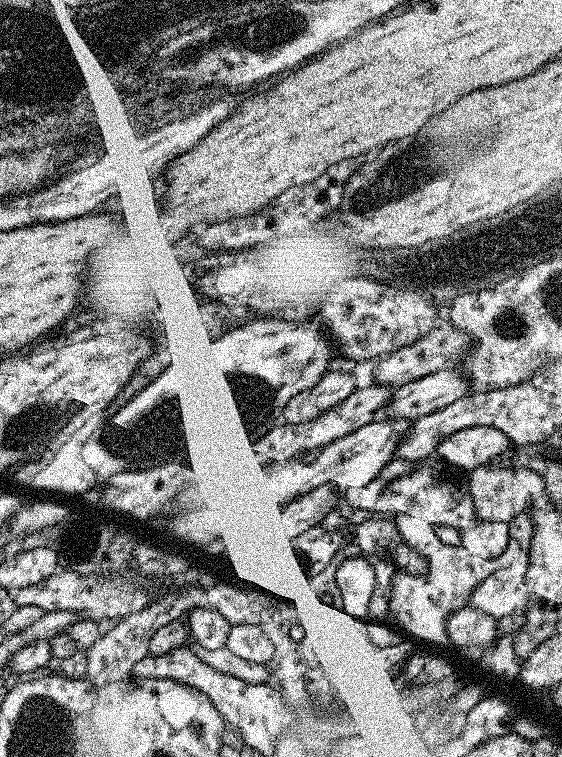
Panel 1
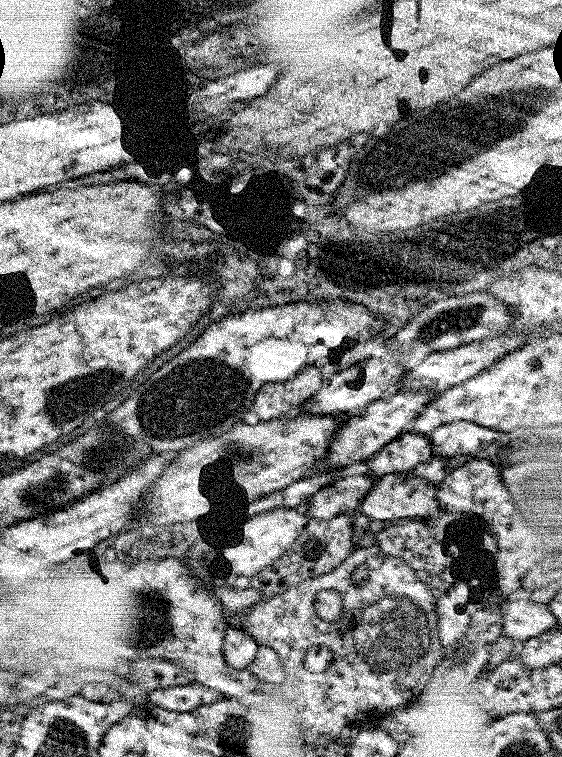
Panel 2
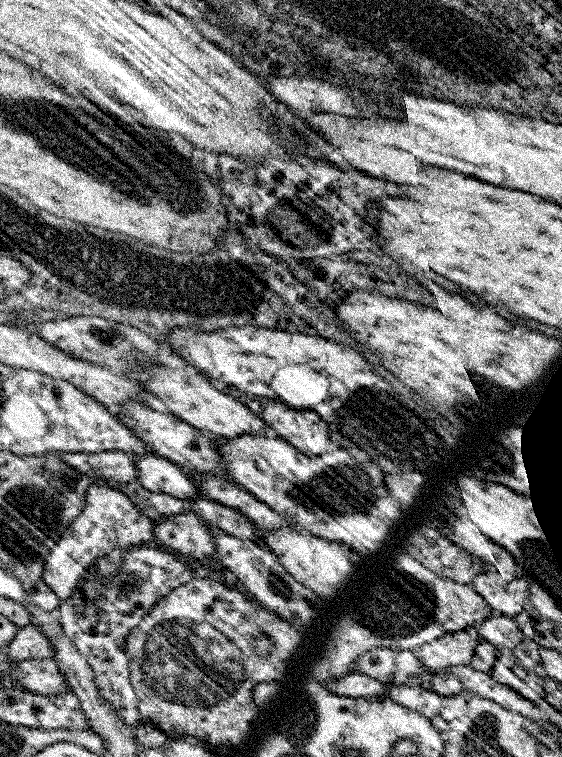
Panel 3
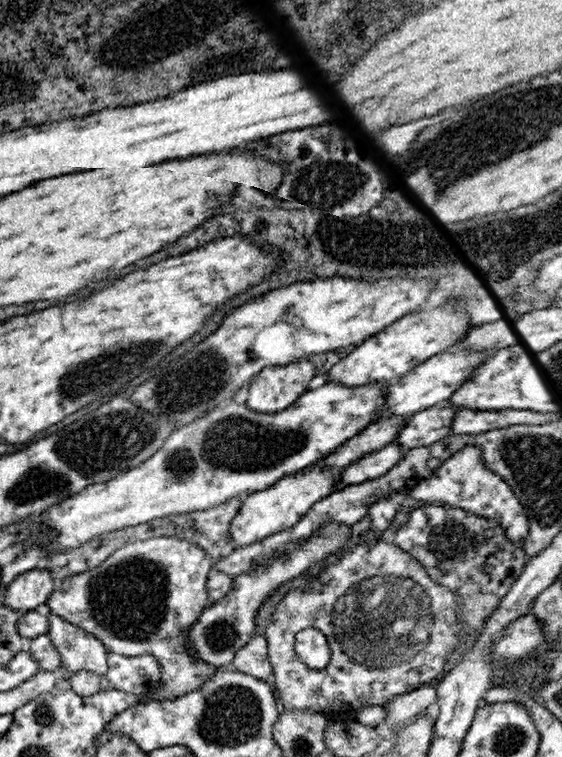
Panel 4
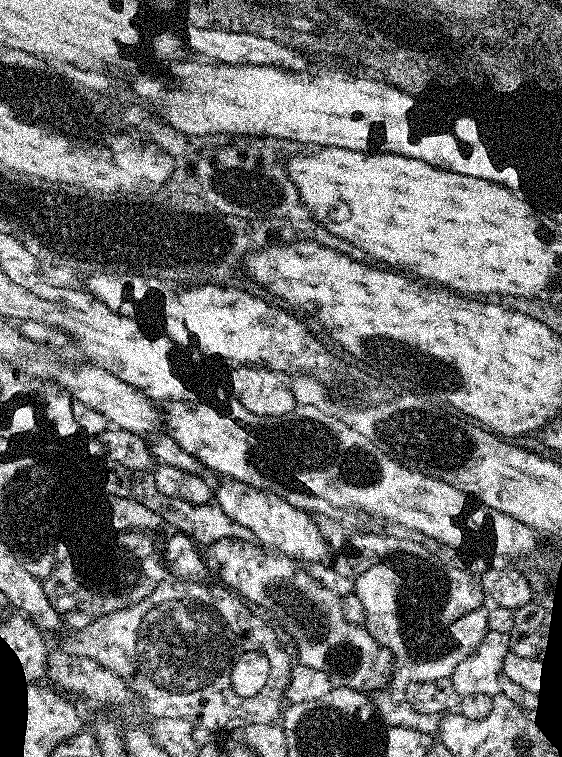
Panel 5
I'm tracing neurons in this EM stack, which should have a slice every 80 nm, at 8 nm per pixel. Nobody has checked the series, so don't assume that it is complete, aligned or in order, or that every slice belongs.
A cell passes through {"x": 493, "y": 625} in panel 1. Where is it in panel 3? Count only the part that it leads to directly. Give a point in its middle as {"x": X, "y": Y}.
{"x": 30, "y": 644}

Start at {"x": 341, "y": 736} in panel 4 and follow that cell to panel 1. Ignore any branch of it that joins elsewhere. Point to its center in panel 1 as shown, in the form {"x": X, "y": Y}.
{"x": 356, "y": 752}

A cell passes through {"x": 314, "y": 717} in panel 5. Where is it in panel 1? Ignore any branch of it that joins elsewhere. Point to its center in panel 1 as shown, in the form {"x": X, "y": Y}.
{"x": 137, "y": 720}

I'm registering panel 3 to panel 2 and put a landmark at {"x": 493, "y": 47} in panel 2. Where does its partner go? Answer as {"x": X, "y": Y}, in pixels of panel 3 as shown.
{"x": 78, "y": 67}

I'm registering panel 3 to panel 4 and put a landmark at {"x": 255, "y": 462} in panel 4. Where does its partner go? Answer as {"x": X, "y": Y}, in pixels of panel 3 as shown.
{"x": 322, "y": 508}

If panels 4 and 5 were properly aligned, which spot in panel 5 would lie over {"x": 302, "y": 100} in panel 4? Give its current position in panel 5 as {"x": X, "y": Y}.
{"x": 292, "y": 107}

